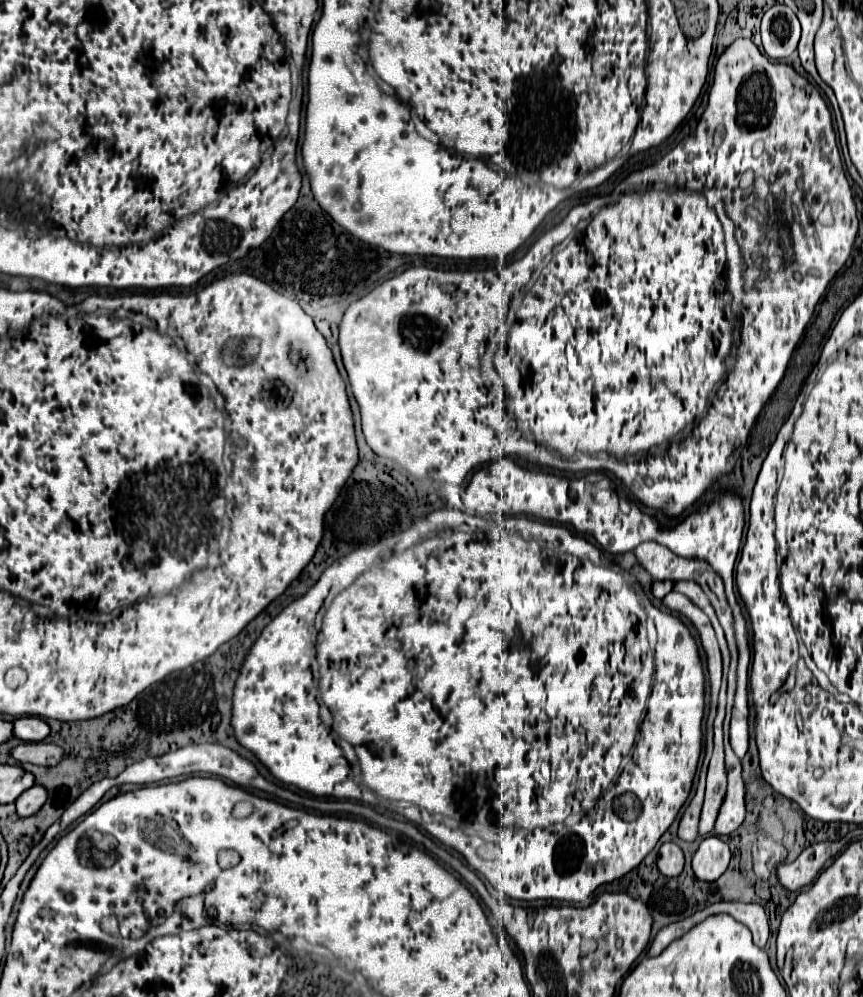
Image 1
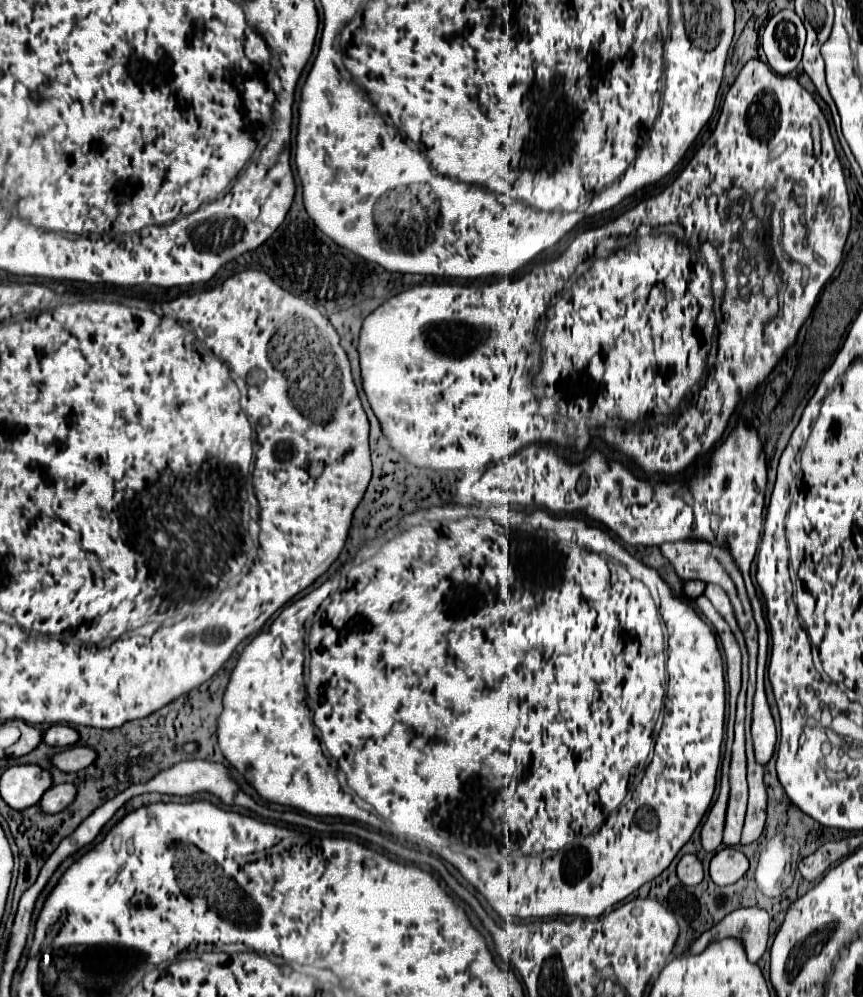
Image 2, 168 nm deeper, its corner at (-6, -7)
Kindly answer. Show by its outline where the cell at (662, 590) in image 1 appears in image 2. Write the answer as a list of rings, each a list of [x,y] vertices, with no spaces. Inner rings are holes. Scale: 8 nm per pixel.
[[[689,580],[689,582],[685,582],[685,586],[683,586],[683,590],[685,590],[685,594],[687,594],[689,598],[701,596],[705,588],[707,588],[707,584],[705,584],[705,582],[699,582],[699,580]]]

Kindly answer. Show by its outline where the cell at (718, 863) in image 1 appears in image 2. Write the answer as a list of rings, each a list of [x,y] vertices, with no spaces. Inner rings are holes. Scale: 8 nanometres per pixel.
[[[721,848],[713,860],[711,860],[711,866],[709,866],[709,874],[711,874],[711,880],[717,884],[717,886],[729,886],[729,884],[735,884],[745,872],[749,870],[749,860],[747,856],[737,850],[737,848]]]

